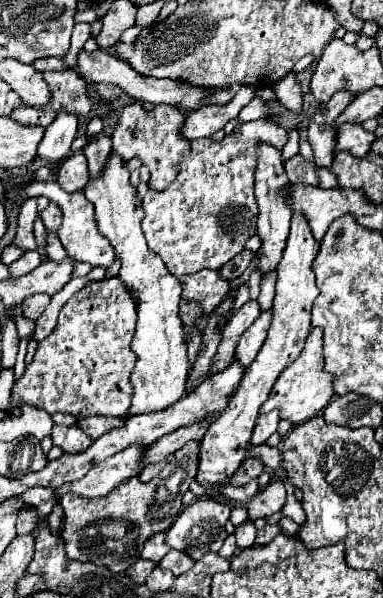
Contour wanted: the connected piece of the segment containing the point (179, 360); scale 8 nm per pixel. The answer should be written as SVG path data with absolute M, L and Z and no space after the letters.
M112 153L106 169L96 179L90 179L84 195L96 207L98 229L110 241L116 257L122 263L118 277L128 287L130 295L136 299L138 323L130 347L136 353L138 361L130 377L130 383L134 387L130 413L138 415L168 409L184 395L184 387L188 381L188 355L184 345L184 325L178 317L182 287L178 279L170 275L170 271L166 271L162 259L146 245L140 227L144 219L144 209L136 199L136 187L130 185L130 171L124 163L126 161L120 159L120 155Z

